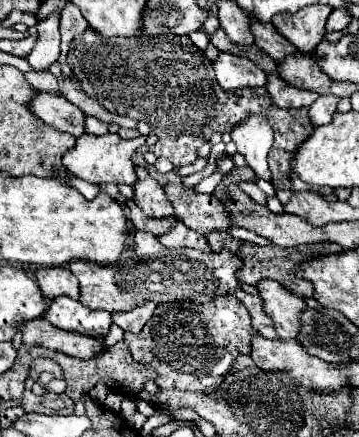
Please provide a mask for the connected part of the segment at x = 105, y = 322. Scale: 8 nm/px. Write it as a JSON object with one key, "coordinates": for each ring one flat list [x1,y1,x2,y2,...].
{"coordinates":[[69,296,55,298,45,316,55,328,61,330,73,330,89,336,105,336,111,328,111,314,103,310,91,310,89,306,81,304,79,300,73,300]]}

